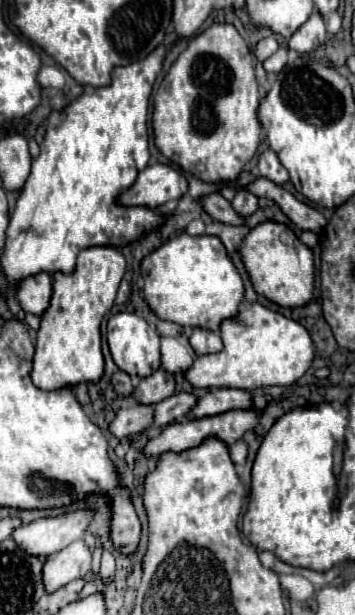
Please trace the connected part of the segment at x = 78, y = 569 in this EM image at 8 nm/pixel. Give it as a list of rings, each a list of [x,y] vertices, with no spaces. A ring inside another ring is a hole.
[[[74,540],[58,554],[46,558],[42,568],[42,582],[46,592],[56,592],[68,582],[88,576],[90,562],[92,562],[92,552],[84,544],[84,540]]]

